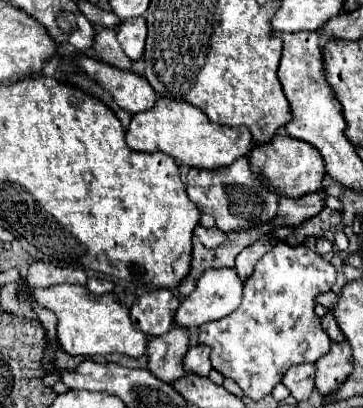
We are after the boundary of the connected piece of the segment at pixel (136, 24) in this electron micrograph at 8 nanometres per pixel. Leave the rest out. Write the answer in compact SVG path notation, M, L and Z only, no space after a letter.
M133 18L133 20L123 20L117 28L117 38L121 48L131 60L139 60L143 56L143 46L145 46L145 36L147 36L147 26L143 18Z

